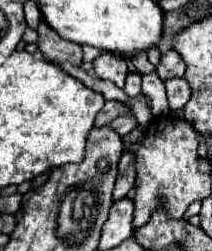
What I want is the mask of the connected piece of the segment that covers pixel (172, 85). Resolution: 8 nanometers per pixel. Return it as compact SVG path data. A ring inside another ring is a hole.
M184 78L166 80L166 92L168 92L168 102L172 110L182 110L190 100L190 86Z

